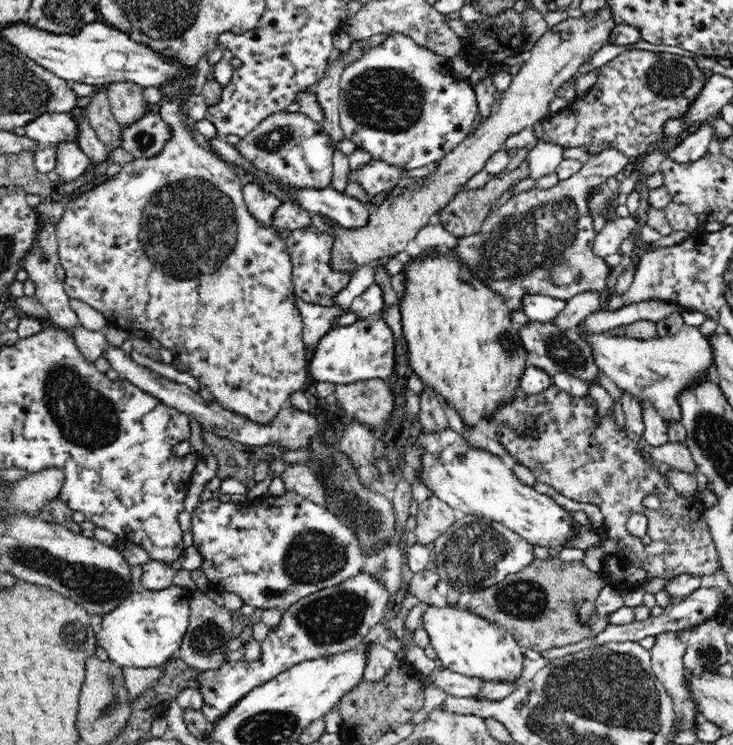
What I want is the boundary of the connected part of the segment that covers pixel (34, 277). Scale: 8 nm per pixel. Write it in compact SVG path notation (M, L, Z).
M40 221L38 242L35 243L35 248L26 256L26 262L23 263L23 268L28 272L28 278L35 284L35 297L44 305L48 311L47 322L52 326L71 330L76 328L80 323L78 316L74 310L70 309L68 303L71 299L65 291L64 281L60 280L60 276L56 274L56 266L59 259L59 242L56 236L54 223L50 221Z

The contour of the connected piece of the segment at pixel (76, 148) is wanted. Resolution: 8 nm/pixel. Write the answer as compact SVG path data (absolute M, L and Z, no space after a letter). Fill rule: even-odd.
M76 140L74 142L60 142L56 144L58 148L58 159L53 175L59 177L59 186L63 182L70 182L80 178L82 174L88 172L91 166L91 160L82 152L81 147Z

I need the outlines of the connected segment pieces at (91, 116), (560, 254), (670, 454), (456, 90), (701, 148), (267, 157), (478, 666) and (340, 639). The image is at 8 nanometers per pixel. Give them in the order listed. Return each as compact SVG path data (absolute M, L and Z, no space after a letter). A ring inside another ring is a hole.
M97 89L92 93L92 99L84 108L89 125L94 129L97 137L112 148L122 146L122 131L116 117L112 114L110 103L104 89Z
M606 150L598 155L591 155L588 162L568 179L558 181L554 188L540 190L534 188L520 192L508 200L498 209L491 211L481 227L475 233L461 236L454 247L448 252L453 258L460 260L468 270L490 291L500 295L502 299L510 300L513 310L523 310L523 299L527 295L551 296L557 299L568 300L580 292L604 292L607 289L606 280L612 274L612 268L594 251L595 238L594 220L590 213L591 196L601 186L606 188L606 180L610 176L622 172L628 166L628 157L620 151ZM556 262L564 262L580 272L580 282L570 286L556 286L548 276Z
M668 442L662 446L642 444L646 452L650 453L652 459L659 463L668 464L670 469L688 474L696 474L697 467L689 448L682 443Z
M402 33L389 35L382 44L367 50L360 60L344 67L340 77L339 111L345 138L370 152L373 160L383 160L404 171L428 166L446 156L473 131L472 124L480 115L475 89L467 77L455 71L451 60Z
M711 120L702 122L688 134L685 134L679 140L679 144L667 156L678 164L694 162L706 154L708 144L713 140L713 134L714 130L713 126L711 126Z
M286 110L276 112L256 125L236 144L237 151L245 162L253 164L258 171L265 172L274 180L288 184L296 191L312 189L320 191L330 186L333 171L332 140L325 132L316 132L313 120L299 112Z
M430 604L422 621L438 661L446 669L466 677L482 678L483 682L507 683L521 678L524 652L503 626L480 618L458 604L444 607Z
M362 570L356 576L314 592L289 607L283 612L279 625L269 628L265 640L260 643L259 660L229 660L221 668L206 670L196 680L203 698L201 713L206 717L209 728L232 711L252 688L266 684L296 664L356 649L361 640L374 633L385 619L384 609L389 604L390 595L390 589L379 577Z

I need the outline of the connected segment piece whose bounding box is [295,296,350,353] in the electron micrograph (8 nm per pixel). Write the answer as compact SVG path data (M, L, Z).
M296 296L295 305L300 311L304 328L303 341L307 346L307 350L312 353L316 350L320 338L334 328L334 320L344 314L350 312L350 309L342 309L342 307L321 307L320 305L304 302L300 297Z

